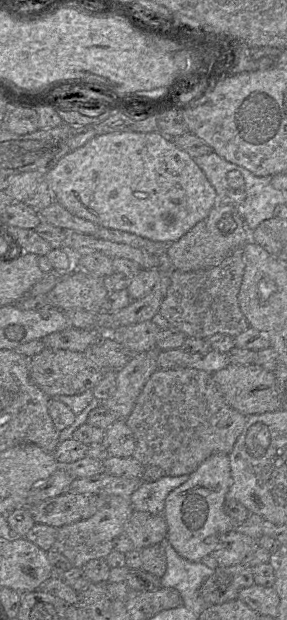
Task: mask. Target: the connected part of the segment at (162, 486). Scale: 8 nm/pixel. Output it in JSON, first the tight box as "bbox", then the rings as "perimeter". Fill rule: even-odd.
{"bbox":[129,475,189,514],"perimeter":[[[164,475],[153,482],[142,482],[129,497],[133,511],[145,511],[151,514],[163,514],[168,494],[186,482],[189,475]]]}

